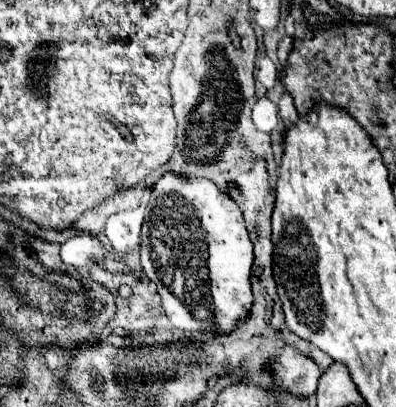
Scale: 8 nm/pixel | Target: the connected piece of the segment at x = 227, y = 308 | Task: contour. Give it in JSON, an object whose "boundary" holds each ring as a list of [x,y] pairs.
{"boundary":[[[166,173],[164,177],[160,177],[160,181],[152,189],[152,201],[148,203],[146,219],[144,219],[144,225],[142,225],[140,257],[142,257],[144,273],[148,275],[148,279],[152,283],[156,283],[158,295],[162,297],[162,307],[164,307],[168,319],[170,321],[174,319],[176,329],[190,331],[190,333],[220,333],[220,335],[228,335],[250,315],[250,309],[252,309],[252,303],[254,303],[252,283],[250,283],[250,277],[252,277],[252,243],[250,243],[248,231],[246,231],[240,207],[228,195],[224,195],[212,181],[208,181],[208,179],[182,179],[180,175],[174,175],[174,173]]]}

